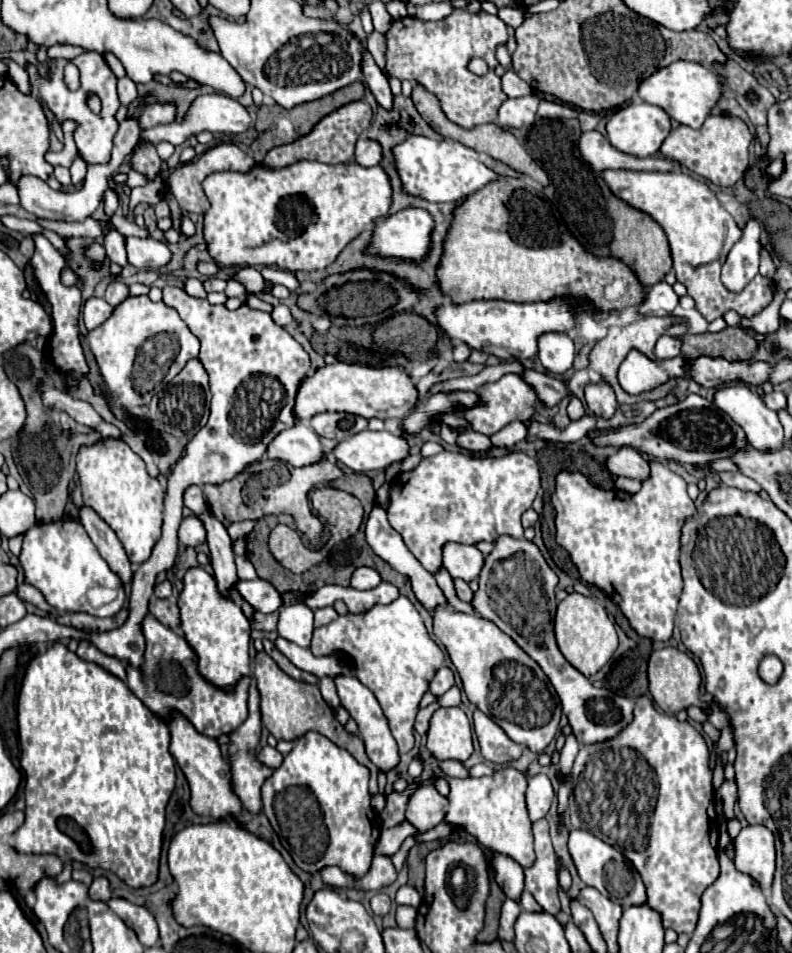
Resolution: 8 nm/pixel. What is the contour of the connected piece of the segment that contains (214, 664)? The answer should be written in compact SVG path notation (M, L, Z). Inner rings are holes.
M193 567L185 573L183 591L179 595L179 611L181 611L181 631L197 655L199 673L213 687L231 693L243 677L251 675L249 619L245 617L239 605L235 605L229 597L217 591L215 579L203 567Z

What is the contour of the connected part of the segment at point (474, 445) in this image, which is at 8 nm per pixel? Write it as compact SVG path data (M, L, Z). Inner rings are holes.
M465 431L465 433L459 433L457 445L467 451L489 451L491 439L481 433L475 433L475 431Z

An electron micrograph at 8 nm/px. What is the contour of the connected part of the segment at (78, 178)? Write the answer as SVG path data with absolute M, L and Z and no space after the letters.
M77 157L70 167L71 181L73 181L73 185L77 185L77 183L83 181L85 171L87 171L87 163L85 163L81 157Z

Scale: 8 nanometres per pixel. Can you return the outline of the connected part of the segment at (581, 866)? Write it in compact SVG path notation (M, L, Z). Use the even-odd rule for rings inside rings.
M571 829L567 845L569 845L569 853L573 857L573 863L579 871L579 877L585 885L595 887L597 891L601 891L605 897L609 897L613 903L617 903L621 907L633 907L633 905L647 903L647 893L645 893L645 885L641 881L641 875L623 857L621 851L617 851L615 847L601 841L599 837L591 835L587 831L581 831L581 829Z

